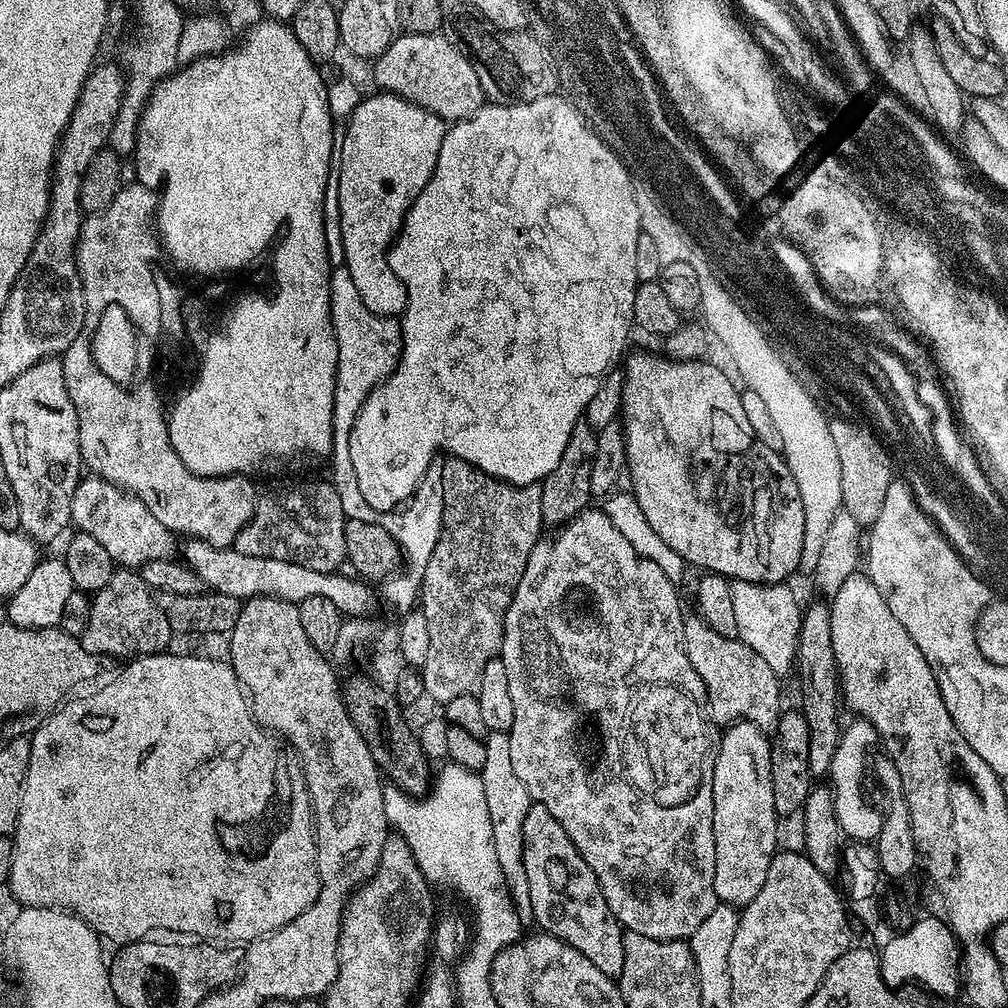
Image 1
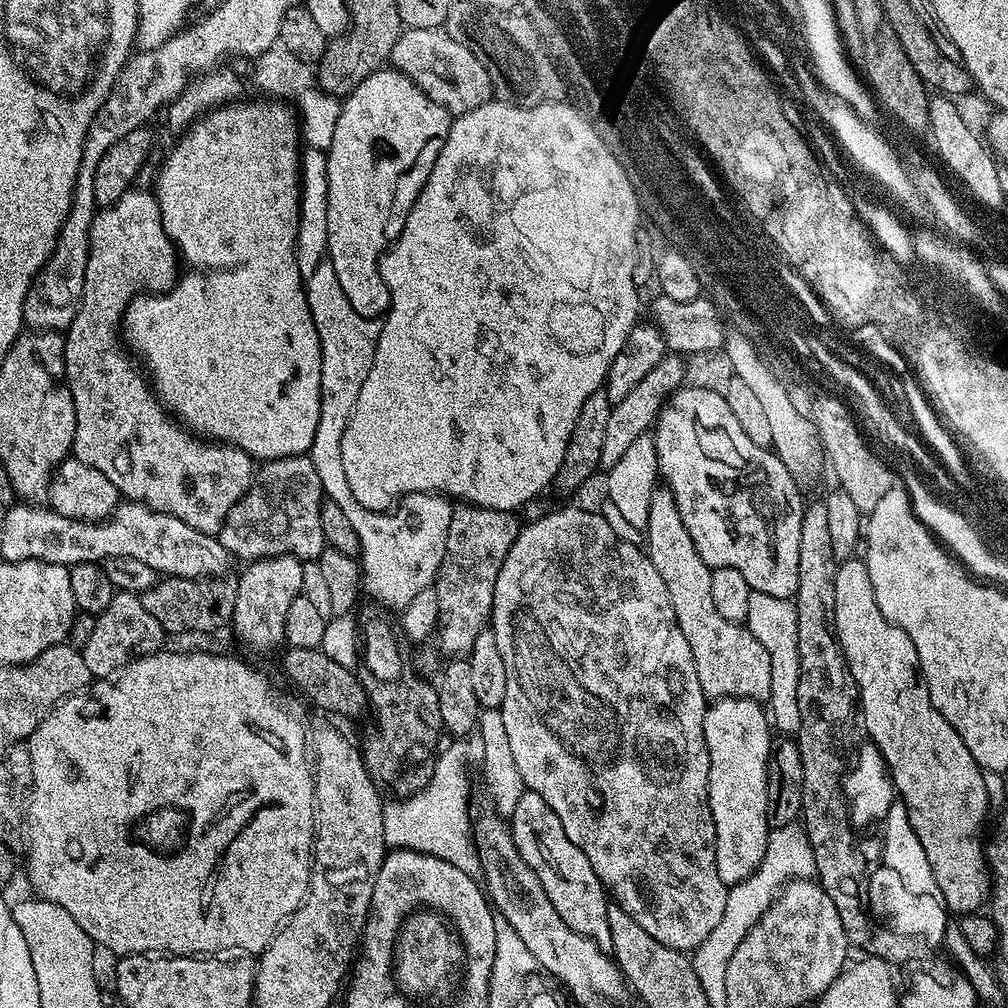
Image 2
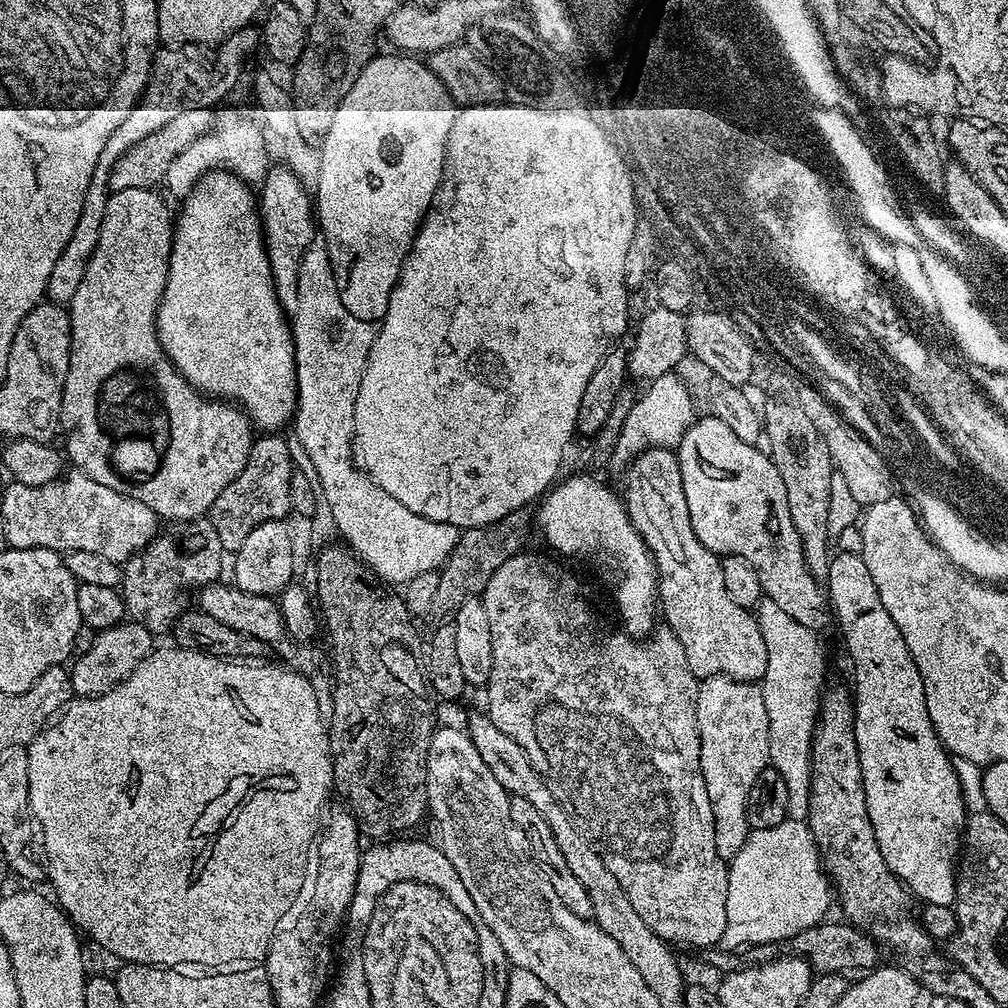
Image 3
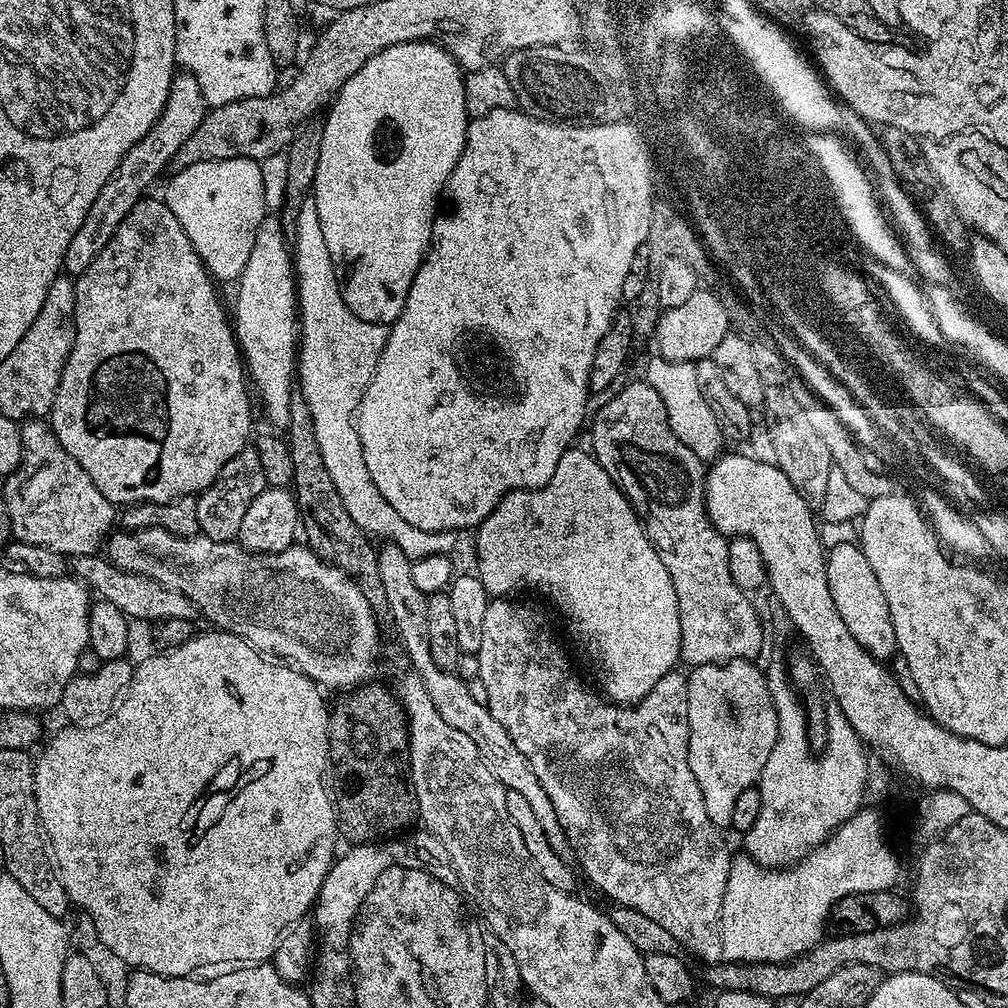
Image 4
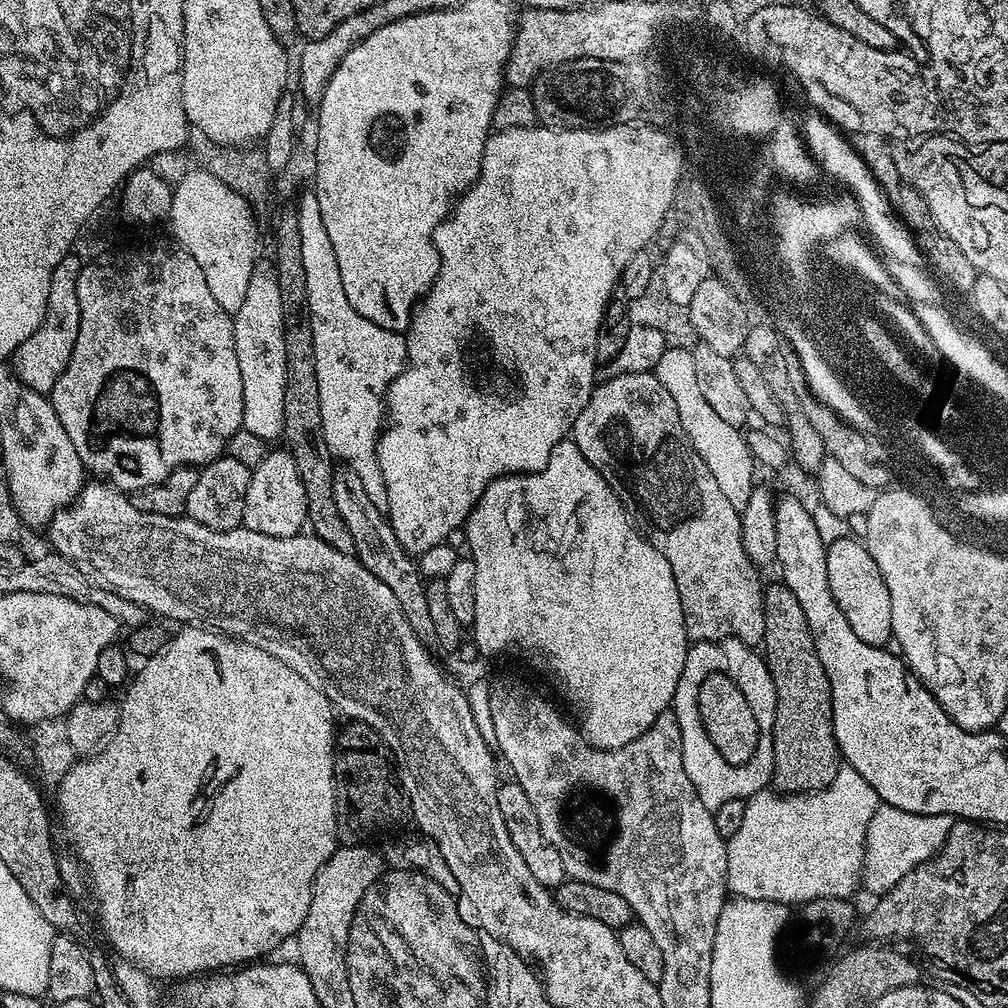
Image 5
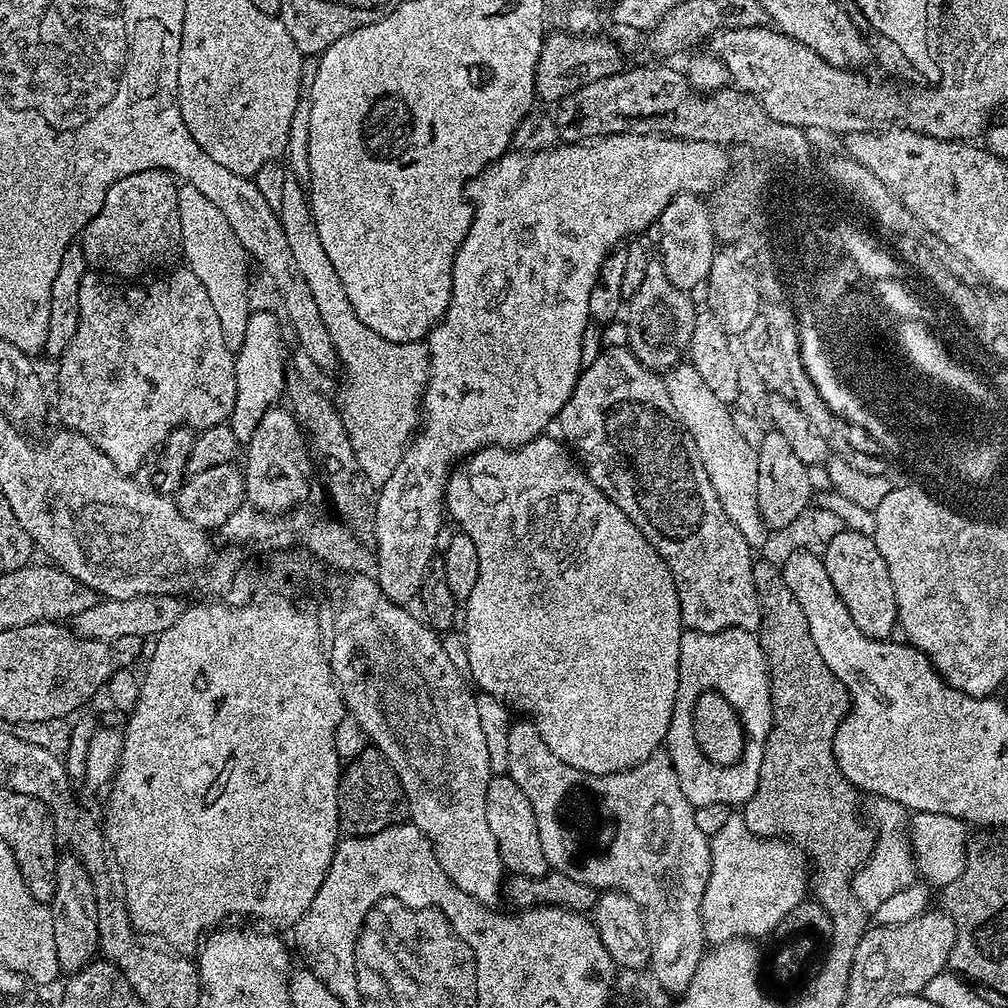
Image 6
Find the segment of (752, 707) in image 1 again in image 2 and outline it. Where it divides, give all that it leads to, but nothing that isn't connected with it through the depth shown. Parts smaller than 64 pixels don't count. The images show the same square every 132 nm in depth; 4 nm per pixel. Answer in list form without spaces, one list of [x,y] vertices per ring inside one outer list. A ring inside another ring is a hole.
[[[657,486],[652,491],[652,497],[650,498],[650,518],[648,519],[648,527],[646,529],[646,551],[650,562],[654,562],[654,567],[658,569],[662,582],[666,582],[666,591],[669,592],[670,602],[674,605],[674,618],[678,618],[678,626],[682,626],[682,635],[686,637],[686,642],[690,642],[690,654],[694,654],[694,670],[698,670],[698,682],[702,686],[705,697],[709,701],[721,700],[727,696],[737,696],[738,698],[759,700],[761,702],[768,701],[770,698],[770,654],[766,654],[766,646],[762,646],[762,642],[758,642],[758,638],[754,638],[752,631],[743,623],[735,624],[734,622],[730,622],[726,618],[722,618],[722,614],[718,614],[718,610],[714,610],[714,598],[710,594],[712,569],[709,568],[706,562],[702,562],[702,554],[698,554],[698,550],[694,546],[694,538],[690,538],[690,530],[686,530],[686,522],[682,522],[682,514],[678,514],[678,506],[674,502],[674,494],[666,486]]]

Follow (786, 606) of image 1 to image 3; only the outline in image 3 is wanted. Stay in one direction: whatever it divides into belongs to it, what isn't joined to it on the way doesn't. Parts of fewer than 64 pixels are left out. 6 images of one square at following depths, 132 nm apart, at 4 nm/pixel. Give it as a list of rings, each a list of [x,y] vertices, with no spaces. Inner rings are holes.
[[[764,598],[756,605],[754,615],[758,630],[766,642],[766,674],[758,687],[766,702],[768,719],[768,759],[771,767],[786,782],[788,814],[793,820],[808,815],[808,795],[811,786],[811,744],[821,707],[824,684],[824,652],[813,629],[802,626],[778,607],[778,602]]]

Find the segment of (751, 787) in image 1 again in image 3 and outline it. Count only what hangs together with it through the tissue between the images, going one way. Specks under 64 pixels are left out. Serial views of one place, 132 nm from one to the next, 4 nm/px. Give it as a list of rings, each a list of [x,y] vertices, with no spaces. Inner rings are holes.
[[[707,676],[698,690],[700,765],[706,794],[714,810],[714,846],[725,862],[731,862],[748,841],[746,802],[750,786],[769,767],[766,702],[759,687],[747,680]]]

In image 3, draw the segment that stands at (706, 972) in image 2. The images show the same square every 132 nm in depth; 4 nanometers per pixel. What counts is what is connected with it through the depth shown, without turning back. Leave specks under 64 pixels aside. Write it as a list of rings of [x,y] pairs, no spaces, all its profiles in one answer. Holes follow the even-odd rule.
[[[789,818],[766,830],[751,829],[748,841],[728,864],[726,930],[719,947],[724,950],[744,950],[749,946],[769,946],[768,944],[776,944],[779,940],[791,941],[792,937],[821,923],[827,917],[824,915],[828,912],[828,892],[830,896],[830,880],[804,820]]]

